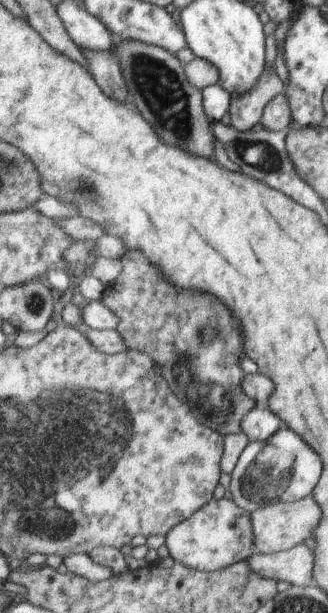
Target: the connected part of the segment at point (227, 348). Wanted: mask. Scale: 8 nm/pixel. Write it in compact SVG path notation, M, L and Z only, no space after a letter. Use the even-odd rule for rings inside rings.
M140 250L128 251L121 258L122 272L120 276L114 280L112 285L105 286L103 291L103 297L101 302L108 308L113 314L118 316L117 332L122 336L122 342L127 349L137 350L145 353L156 365L160 366L162 370L161 376L168 382L170 390L178 396L194 412L196 418L200 420L207 428L214 428L222 437L226 437L232 434L242 433L242 418L254 410L257 401L254 398L249 398L242 390L242 380L244 380L244 370L240 368L240 358L244 358L244 336L242 336L242 328L240 328L240 322L236 322L236 318L232 316L232 312L222 304L218 302L216 298L212 298L210 294L192 294L188 290L176 290L166 278L164 278L164 272L158 268L158 266L152 266L148 262L148 258L140 252Z

